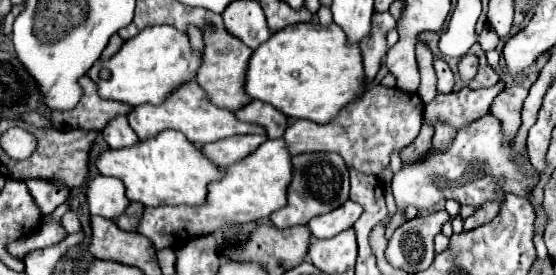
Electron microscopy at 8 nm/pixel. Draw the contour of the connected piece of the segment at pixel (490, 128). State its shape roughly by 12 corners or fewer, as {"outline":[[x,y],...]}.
{"outline":[[492,114],[458,130],[452,148],[404,164],[400,210],[440,200],[480,208],[502,192],[528,196],[536,174],[514,162]]}

